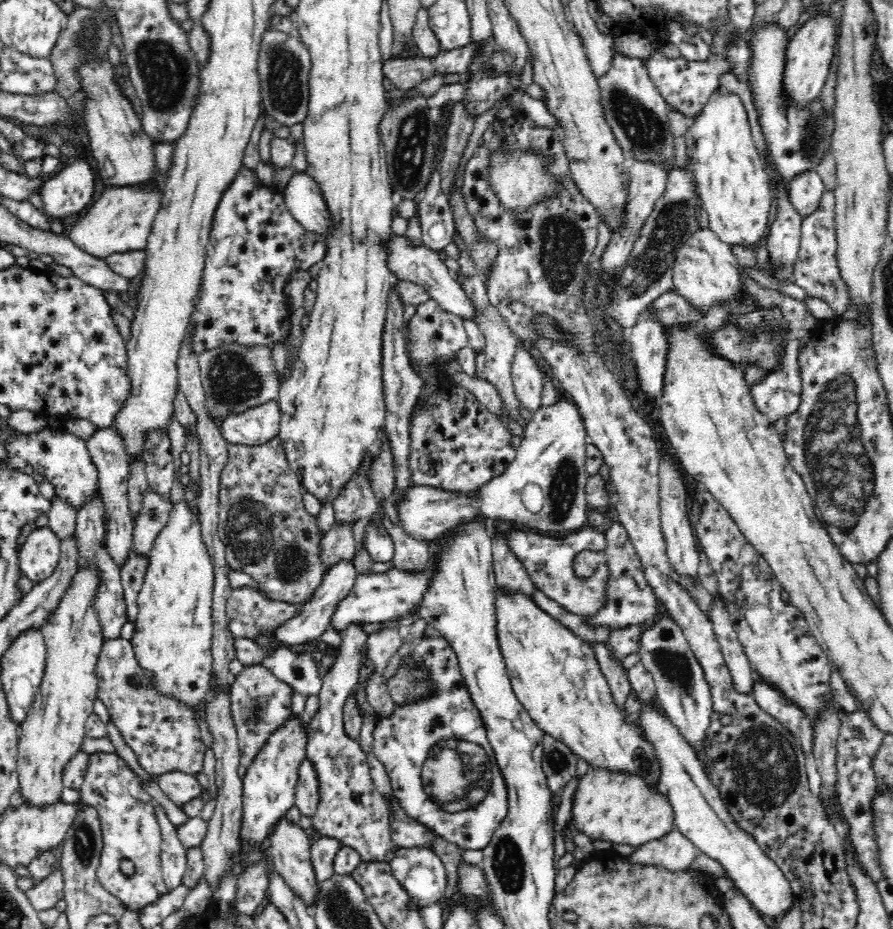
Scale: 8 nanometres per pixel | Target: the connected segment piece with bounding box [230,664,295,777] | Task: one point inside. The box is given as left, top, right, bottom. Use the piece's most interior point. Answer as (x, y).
(260, 701)

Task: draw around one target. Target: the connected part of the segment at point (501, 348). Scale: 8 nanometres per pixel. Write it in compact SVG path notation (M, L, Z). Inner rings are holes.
M457 272L458 280L463 286L465 293L468 297L472 297L472 301L478 305L478 320L476 320L477 325L479 326L482 334L485 338L485 370L483 373L483 377L492 382L496 388L498 388L498 393L500 393L500 397L504 399L504 403L506 403L506 407L508 407L508 411L524 425L526 426L526 420L522 418L522 414L520 413L520 402L515 397L515 390L512 384L511 379L511 368L512 368L512 359L515 351L515 344L520 341L520 339L516 336L514 332L509 328L504 318L498 312L498 309L490 304L488 297L486 296L486 289L483 285L483 279L480 275L472 274L472 276L464 276L462 272Z

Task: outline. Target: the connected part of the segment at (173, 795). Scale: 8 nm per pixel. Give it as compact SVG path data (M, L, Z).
M166 771L153 777L159 789L177 806L184 806L202 794L201 784L186 771Z

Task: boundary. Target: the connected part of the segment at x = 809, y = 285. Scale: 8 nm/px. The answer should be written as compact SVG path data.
M825 189L822 200L813 214L803 218L799 249L793 260L792 281L802 287L808 296L822 298L840 316L850 307L850 287L838 267L838 243L835 228L835 194Z

